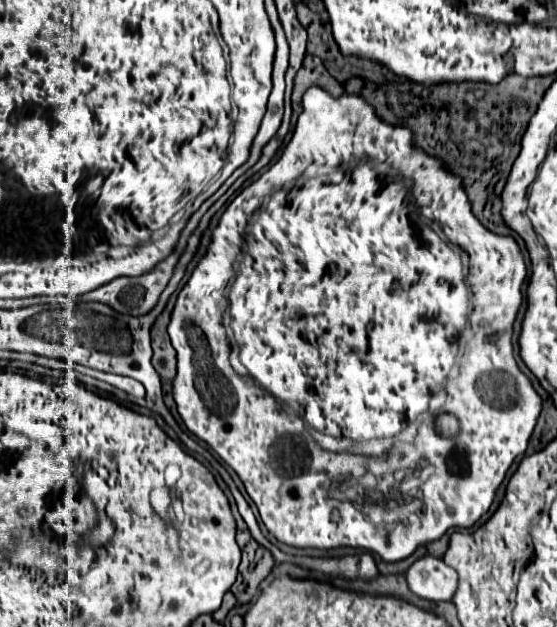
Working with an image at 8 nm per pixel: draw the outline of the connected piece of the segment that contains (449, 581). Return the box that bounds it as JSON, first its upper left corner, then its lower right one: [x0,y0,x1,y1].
[407,554,457,600]

